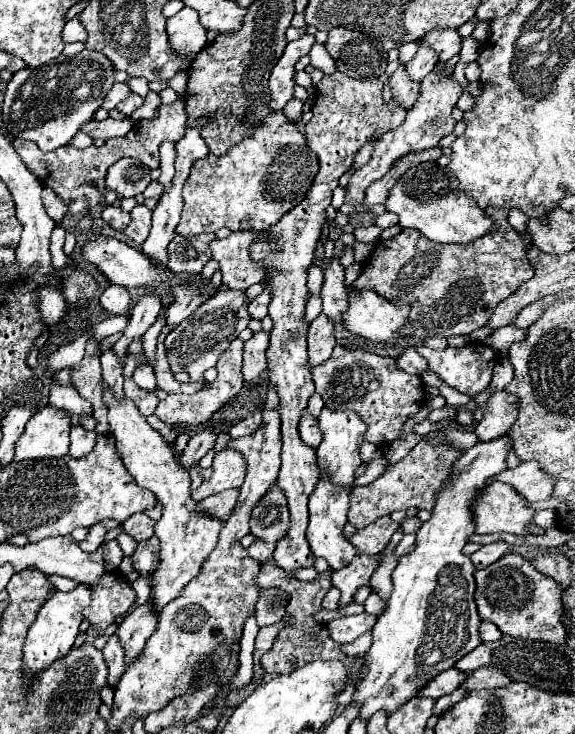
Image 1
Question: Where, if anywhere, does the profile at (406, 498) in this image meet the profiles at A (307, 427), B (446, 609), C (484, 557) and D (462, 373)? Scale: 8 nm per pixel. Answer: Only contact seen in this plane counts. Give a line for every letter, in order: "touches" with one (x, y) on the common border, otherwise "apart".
A: apart
B: touches (443, 482)
C: apart
D: apart

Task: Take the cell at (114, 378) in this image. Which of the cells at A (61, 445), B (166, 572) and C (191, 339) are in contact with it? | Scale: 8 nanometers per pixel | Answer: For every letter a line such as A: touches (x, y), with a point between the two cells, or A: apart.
A: apart
B: touches (112, 393)
C: apart

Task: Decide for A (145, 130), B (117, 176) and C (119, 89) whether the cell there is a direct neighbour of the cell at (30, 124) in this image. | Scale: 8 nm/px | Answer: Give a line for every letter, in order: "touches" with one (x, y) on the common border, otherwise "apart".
A: touches (38, 146)
B: apart
C: touches (106, 94)

